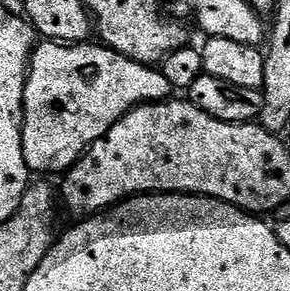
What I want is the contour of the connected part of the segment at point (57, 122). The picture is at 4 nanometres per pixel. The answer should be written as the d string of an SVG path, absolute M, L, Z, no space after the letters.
M40 40L31 50L23 100L23 154L27 168L35 175L66 174L83 158L87 148L105 136L109 127L113 127L113 123L121 120L130 109L150 105L152 101L166 101L172 93L162 68L137 63L102 43L65 45L58 41Z

